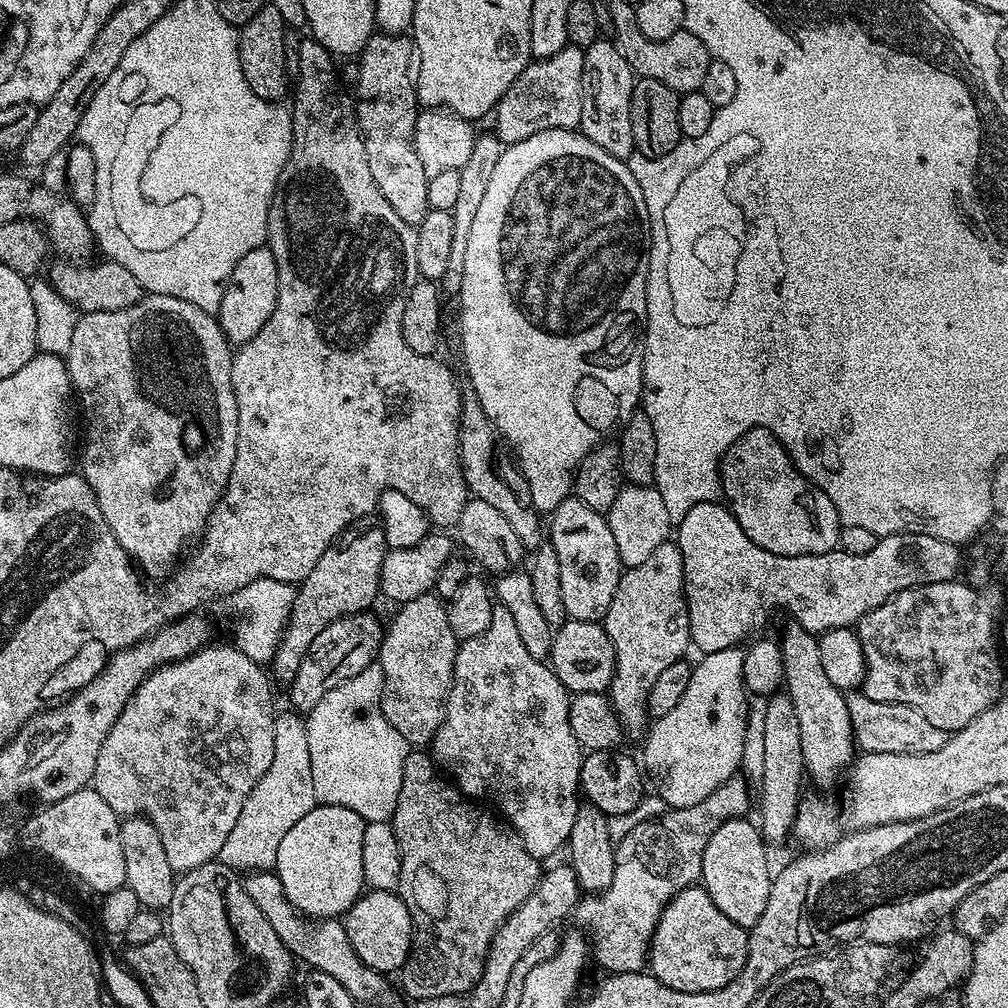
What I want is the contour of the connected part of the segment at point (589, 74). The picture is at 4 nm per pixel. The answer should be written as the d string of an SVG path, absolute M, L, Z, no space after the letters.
M608 38L595 40L584 49L582 62L582 118L579 131L584 133L594 146L602 146L606 154L628 161L636 152L634 126L630 118L630 98L638 77L630 62L622 58L615 42Z

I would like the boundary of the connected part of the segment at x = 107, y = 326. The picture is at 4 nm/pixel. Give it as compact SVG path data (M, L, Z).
M148 294L134 306L126 306L126 310L85 312L79 318L80 321L77 319L73 323L70 350L66 357L74 396L78 401L78 408L80 400L80 408L84 411L84 453L81 456L79 453L78 456L78 468L79 464L81 468L79 471L90 490L94 490L94 498L102 510L102 518L110 526L122 550L126 550L145 573L167 573L177 563L176 556L183 554L184 547L188 543L191 545L203 533L214 506L224 494L230 470L234 466L234 454L238 446L238 406L230 378L233 349L224 336L224 331L220 329L219 319L211 312L198 310L198 306L190 302L182 302L182 298Z

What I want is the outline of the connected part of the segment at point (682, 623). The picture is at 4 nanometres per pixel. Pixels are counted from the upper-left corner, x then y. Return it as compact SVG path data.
M674 542L658 546L642 566L621 571L614 602L610 602L610 610L606 610L602 623L616 651L616 674L612 678L610 699L625 733L639 737L650 724L650 686L654 686L666 666L674 666L690 648L682 554Z

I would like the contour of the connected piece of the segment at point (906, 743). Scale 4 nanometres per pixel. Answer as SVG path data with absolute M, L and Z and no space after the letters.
M862 690L845 693L845 700L857 747L863 753L934 753L947 740L946 732L938 726L931 725L922 714L905 704L877 702L872 698L866 698Z

